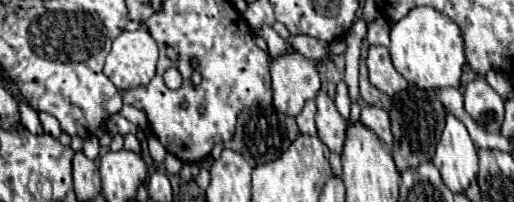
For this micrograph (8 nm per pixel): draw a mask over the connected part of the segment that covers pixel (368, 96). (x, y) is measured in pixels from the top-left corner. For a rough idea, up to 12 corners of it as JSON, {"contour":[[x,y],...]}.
{"contour":[[362,41],[359,91],[363,102],[389,108],[389,98],[368,79],[369,43]]}

